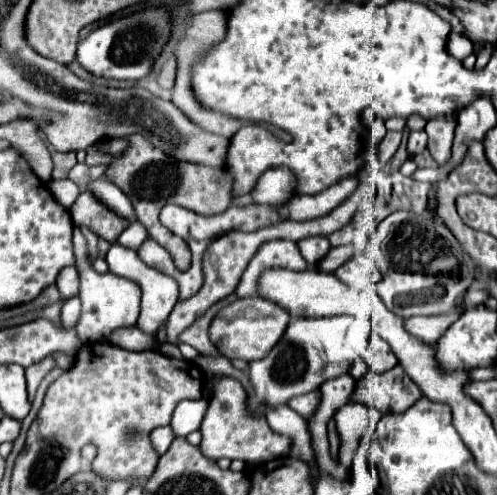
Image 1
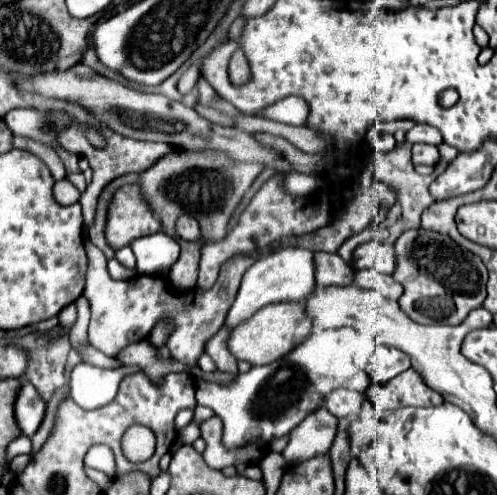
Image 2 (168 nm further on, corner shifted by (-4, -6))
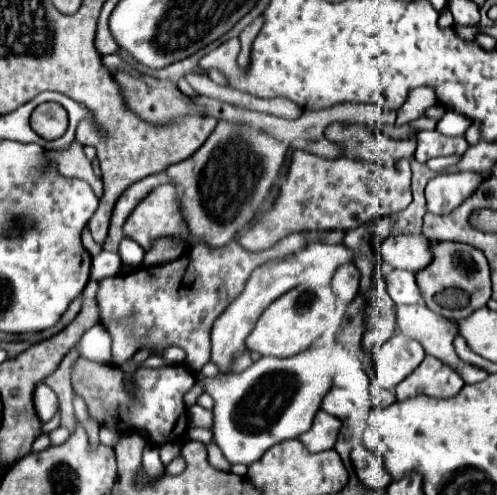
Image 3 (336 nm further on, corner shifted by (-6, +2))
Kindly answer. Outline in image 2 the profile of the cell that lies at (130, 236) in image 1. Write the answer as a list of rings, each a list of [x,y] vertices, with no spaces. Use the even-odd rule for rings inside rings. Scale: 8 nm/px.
[[[156,232],[150,236],[142,236],[130,244],[138,258],[140,274],[160,274],[170,270],[180,256],[178,240],[168,236],[166,232]]]

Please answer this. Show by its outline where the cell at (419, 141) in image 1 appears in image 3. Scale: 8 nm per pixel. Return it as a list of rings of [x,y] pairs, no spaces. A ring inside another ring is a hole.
[[[436,130],[418,132],[416,142],[418,142],[418,146],[416,146],[414,156],[422,164],[430,158],[436,158],[436,156],[460,156],[460,152],[464,152],[468,148],[468,142],[464,140],[464,136],[448,138]]]

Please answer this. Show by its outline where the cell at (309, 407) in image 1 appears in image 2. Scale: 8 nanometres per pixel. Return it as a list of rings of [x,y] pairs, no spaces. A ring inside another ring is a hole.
[[[324,406],[318,408],[316,412],[306,416],[306,420],[302,420],[302,424],[294,428],[294,432],[290,432],[288,446],[284,448],[282,456],[286,458],[286,462],[298,464],[318,454],[326,454],[330,450],[330,444],[334,442],[336,426],[338,420]]]

